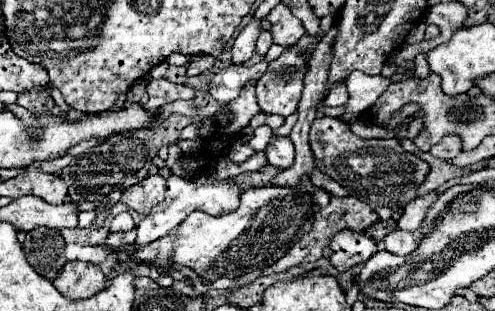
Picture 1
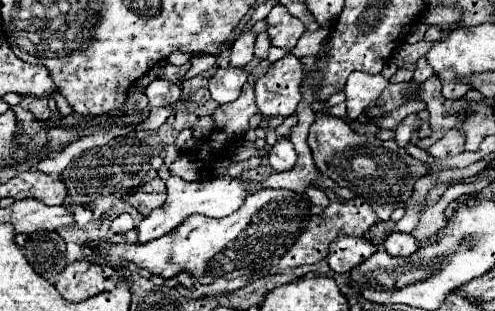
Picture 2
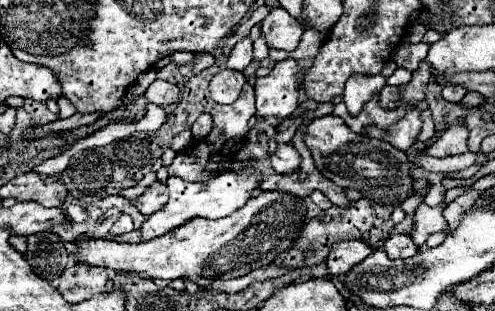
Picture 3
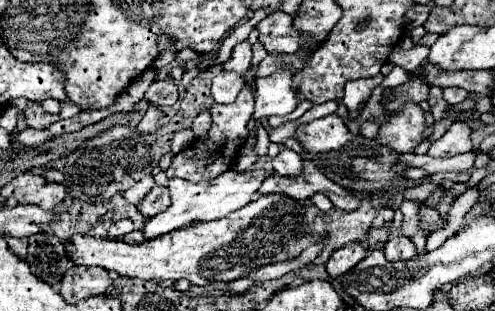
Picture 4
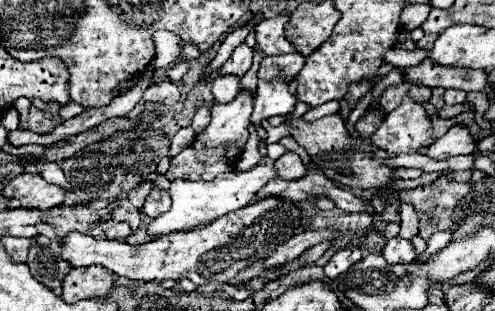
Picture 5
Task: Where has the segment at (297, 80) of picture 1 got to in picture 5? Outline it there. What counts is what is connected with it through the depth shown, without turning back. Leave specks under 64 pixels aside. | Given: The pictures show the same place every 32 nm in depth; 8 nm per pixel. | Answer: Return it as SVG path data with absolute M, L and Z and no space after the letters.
M284 80L274 82L258 82L258 96L254 98L254 112L250 116L250 122L254 126L260 126L264 120L272 116L286 116L294 110L296 96L290 90L290 84Z

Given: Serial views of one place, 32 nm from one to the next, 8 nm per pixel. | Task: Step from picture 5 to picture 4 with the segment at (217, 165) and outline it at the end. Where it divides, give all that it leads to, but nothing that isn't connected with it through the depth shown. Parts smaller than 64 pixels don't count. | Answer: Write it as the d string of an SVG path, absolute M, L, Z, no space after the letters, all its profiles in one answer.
M244 86L238 94L238 98L232 104L214 104L210 108L212 114L212 126L206 136L196 138L192 146L182 150L172 158L170 168L166 170L168 178L184 178L184 180L212 180L218 174L226 172L232 168L236 162L236 154L240 146L244 146L248 138L248 120L252 118L254 112L254 94L250 86Z

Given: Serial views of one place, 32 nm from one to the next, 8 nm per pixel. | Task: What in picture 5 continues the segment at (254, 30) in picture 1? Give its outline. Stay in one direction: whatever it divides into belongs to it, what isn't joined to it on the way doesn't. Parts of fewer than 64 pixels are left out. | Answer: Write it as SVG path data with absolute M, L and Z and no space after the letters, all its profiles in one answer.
M240 44L240 46L232 52L232 56L226 60L226 64L218 70L218 76L228 76L228 74L232 74L232 76L242 78L244 72L248 72L248 68L252 66L252 56L254 56L252 48L248 48L246 44Z

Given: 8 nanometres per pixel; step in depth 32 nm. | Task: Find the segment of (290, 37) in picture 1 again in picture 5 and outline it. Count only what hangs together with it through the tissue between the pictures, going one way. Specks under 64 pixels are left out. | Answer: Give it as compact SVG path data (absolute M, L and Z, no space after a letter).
M274 16L268 20L262 20L254 26L256 30L256 50L262 56L276 56L276 54L288 54L294 52L292 42L284 36L284 26L288 22L288 16Z

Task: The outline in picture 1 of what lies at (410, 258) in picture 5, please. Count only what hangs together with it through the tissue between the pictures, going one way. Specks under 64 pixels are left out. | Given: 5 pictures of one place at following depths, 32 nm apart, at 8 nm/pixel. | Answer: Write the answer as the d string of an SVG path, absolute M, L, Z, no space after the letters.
M392 230L384 238L384 250L398 254L398 256L408 256L418 248L418 238L412 232L402 232L402 230Z

